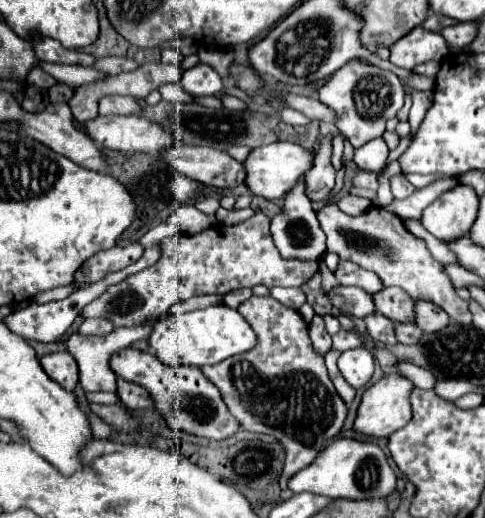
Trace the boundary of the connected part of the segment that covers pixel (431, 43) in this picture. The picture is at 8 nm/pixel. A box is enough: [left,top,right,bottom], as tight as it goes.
[390,27,448,69]

